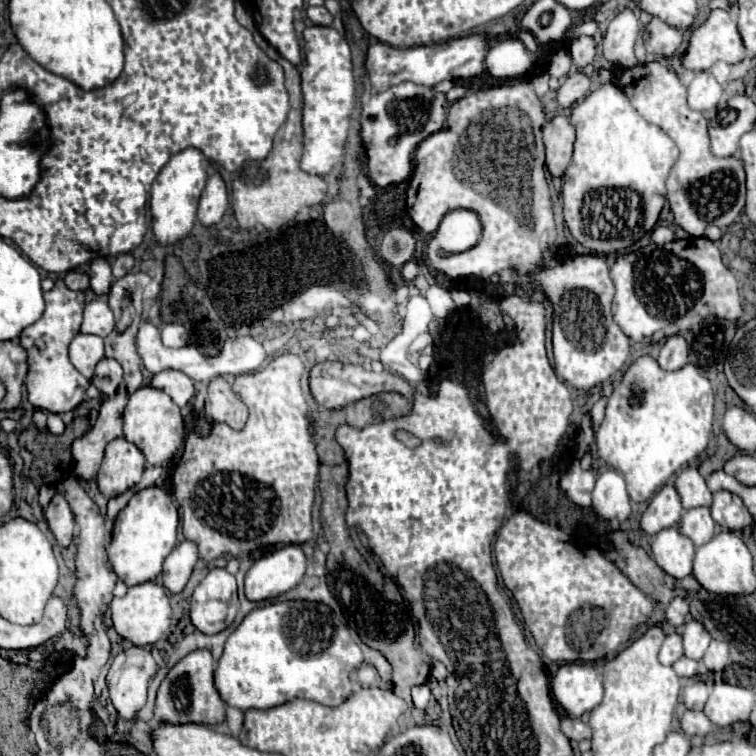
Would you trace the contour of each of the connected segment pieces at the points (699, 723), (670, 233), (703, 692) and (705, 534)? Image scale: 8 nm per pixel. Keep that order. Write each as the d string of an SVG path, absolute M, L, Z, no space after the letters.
M686 710L680 718L680 728L686 736L706 736L712 730L710 720L706 720L704 712Z
M656 226L652 230L652 240L656 244L666 244L666 242L672 242L676 236L674 236L674 230L668 228L668 226Z
M688 682L682 688L682 702L690 710L702 710L708 700L708 688L704 682Z
M710 508L686 510L680 518L678 530L682 536L688 536L694 542L694 546L706 544L716 532L716 524L710 516Z

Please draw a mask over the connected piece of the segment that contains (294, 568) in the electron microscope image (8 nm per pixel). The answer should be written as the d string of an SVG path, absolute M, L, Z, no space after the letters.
M284 546L272 554L262 556L248 570L244 588L246 598L264 602L276 598L300 584L306 572L306 554L300 546Z

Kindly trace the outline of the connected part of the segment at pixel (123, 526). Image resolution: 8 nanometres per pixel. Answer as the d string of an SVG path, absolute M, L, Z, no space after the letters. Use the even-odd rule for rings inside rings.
M144 488L136 492L118 514L108 546L108 560L126 586L138 586L154 580L162 572L166 556L174 550L178 536L178 508L162 488Z

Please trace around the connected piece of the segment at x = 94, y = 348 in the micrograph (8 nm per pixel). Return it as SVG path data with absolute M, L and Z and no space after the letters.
M78 334L70 344L70 362L88 380L94 376L96 364L104 358L104 340L92 334Z

